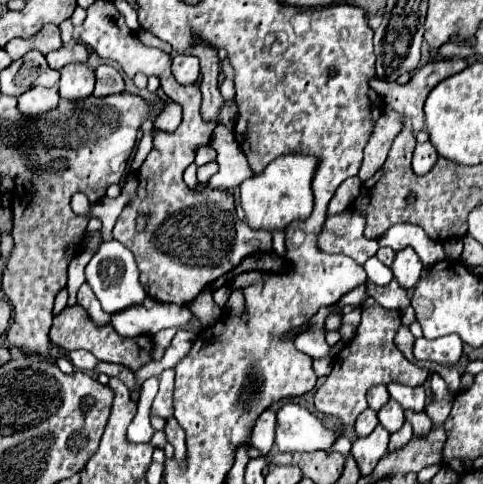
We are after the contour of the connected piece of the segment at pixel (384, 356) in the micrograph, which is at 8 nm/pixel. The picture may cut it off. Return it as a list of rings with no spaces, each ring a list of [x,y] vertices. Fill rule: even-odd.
[[[366,299],[362,303],[362,321],[358,325],[358,331],[354,339],[334,357],[332,373],[324,381],[322,387],[318,387],[314,395],[314,405],[324,415],[338,417],[344,425],[354,425],[356,417],[366,409],[366,391],[374,385],[388,385],[390,381],[402,383],[402,385],[422,385],[428,377],[428,371],[416,367],[410,363],[398,347],[392,343],[394,333],[400,327],[400,311],[384,309],[374,299]]]

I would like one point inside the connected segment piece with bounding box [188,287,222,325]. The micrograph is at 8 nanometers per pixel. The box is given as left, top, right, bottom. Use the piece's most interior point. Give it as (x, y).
(204, 308)

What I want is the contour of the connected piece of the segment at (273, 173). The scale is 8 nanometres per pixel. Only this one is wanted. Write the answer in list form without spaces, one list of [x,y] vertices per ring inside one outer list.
[[[290,153],[274,159],[262,173],[246,179],[240,185],[242,209],[246,213],[246,223],[252,229],[284,229],[292,221],[306,219],[312,213],[314,195],[312,195],[312,179],[318,167],[318,159],[304,153]]]

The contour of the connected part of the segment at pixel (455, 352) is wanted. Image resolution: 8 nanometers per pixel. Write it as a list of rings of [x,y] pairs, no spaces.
[[[446,335],[438,339],[416,339],[414,357],[422,361],[434,361],[440,365],[454,365],[462,355],[462,339],[458,335]]]

